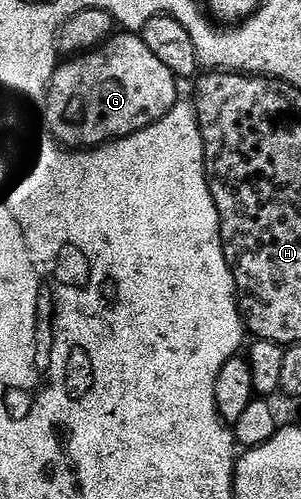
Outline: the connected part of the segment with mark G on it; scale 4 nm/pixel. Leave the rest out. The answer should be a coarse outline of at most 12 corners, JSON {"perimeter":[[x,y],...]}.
{"perimeter":[[140,35],[58,63],[43,112],[69,150],[159,122],[177,77]]}

